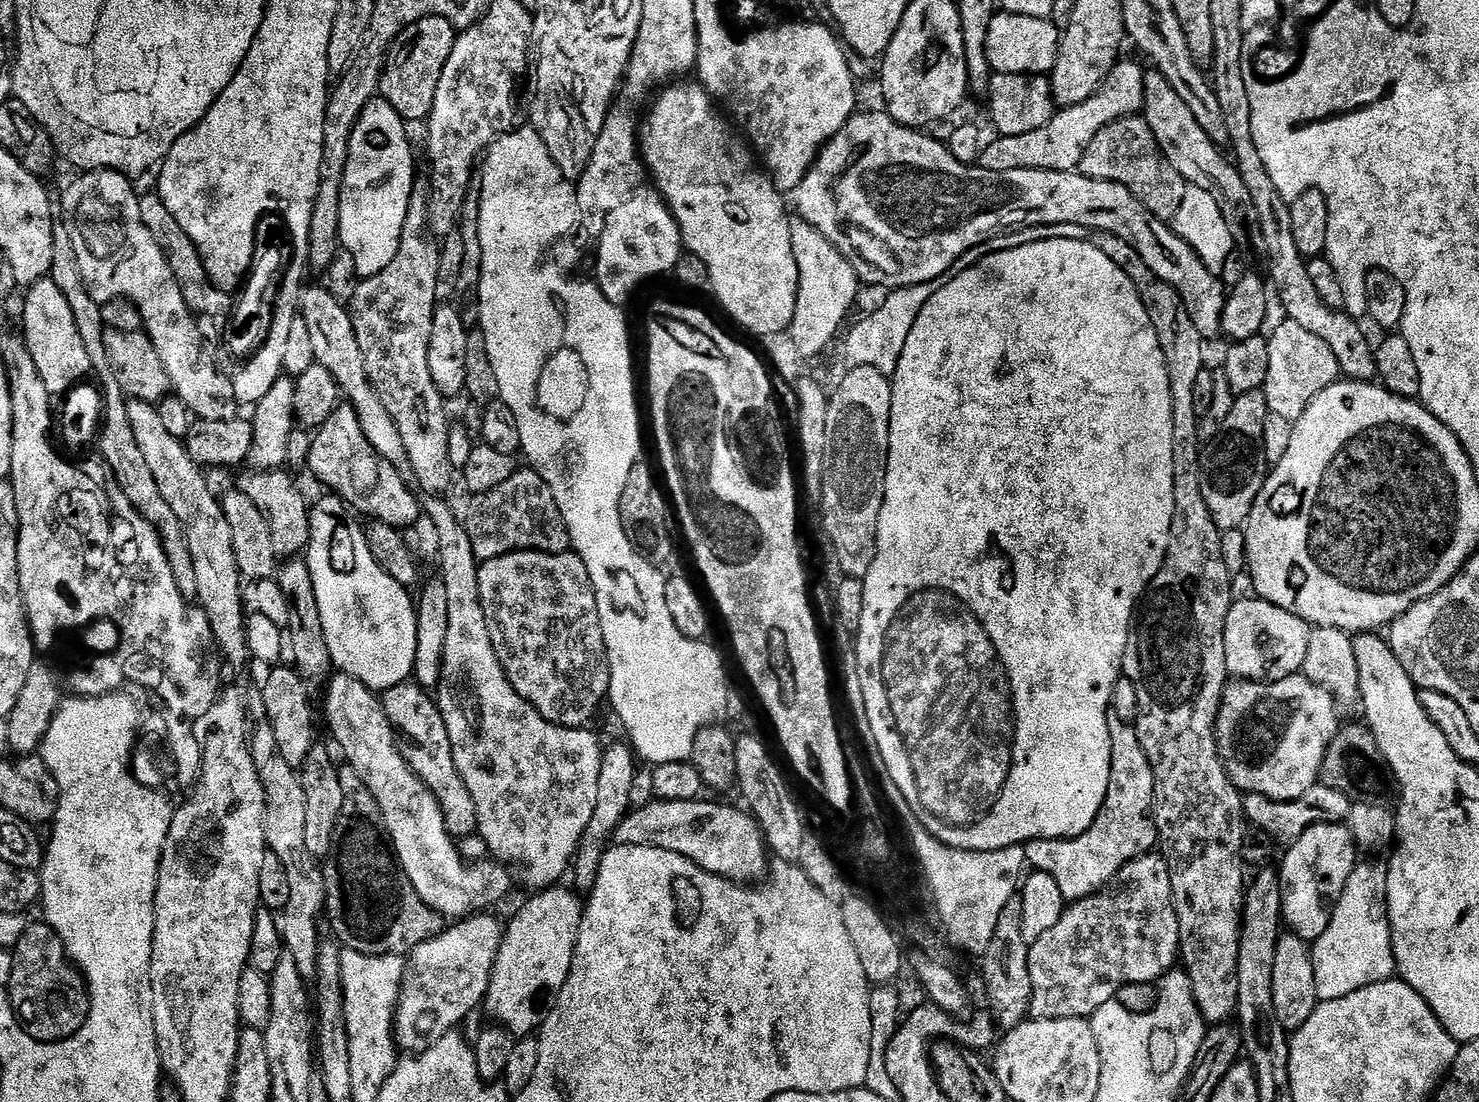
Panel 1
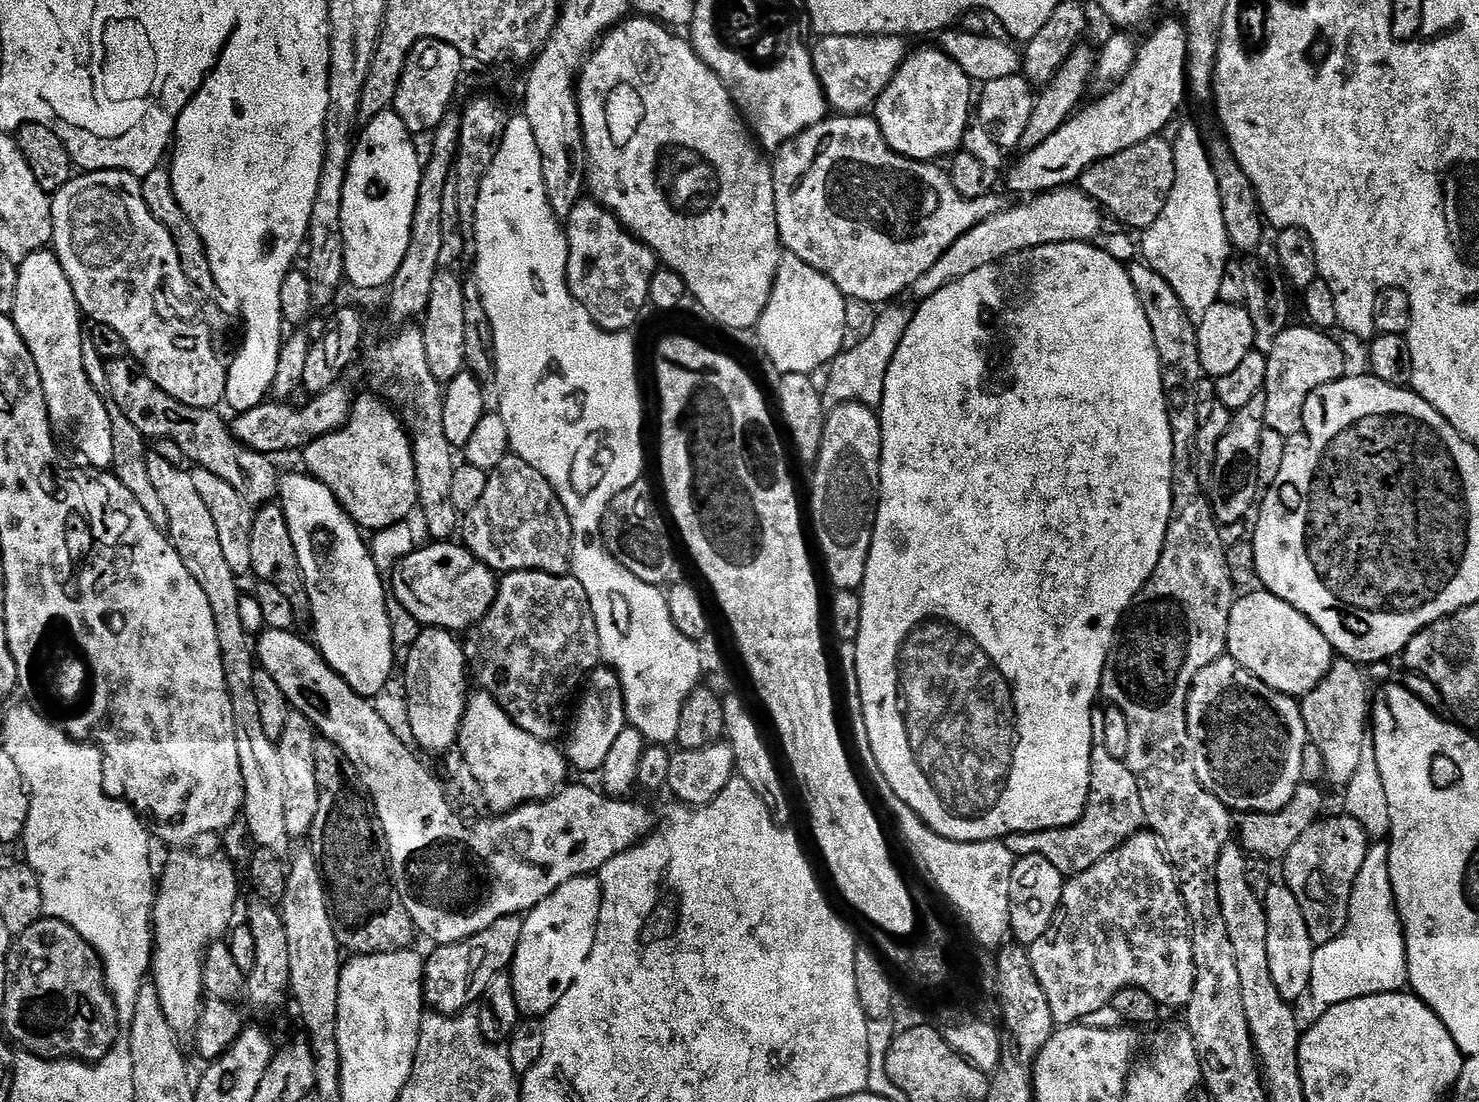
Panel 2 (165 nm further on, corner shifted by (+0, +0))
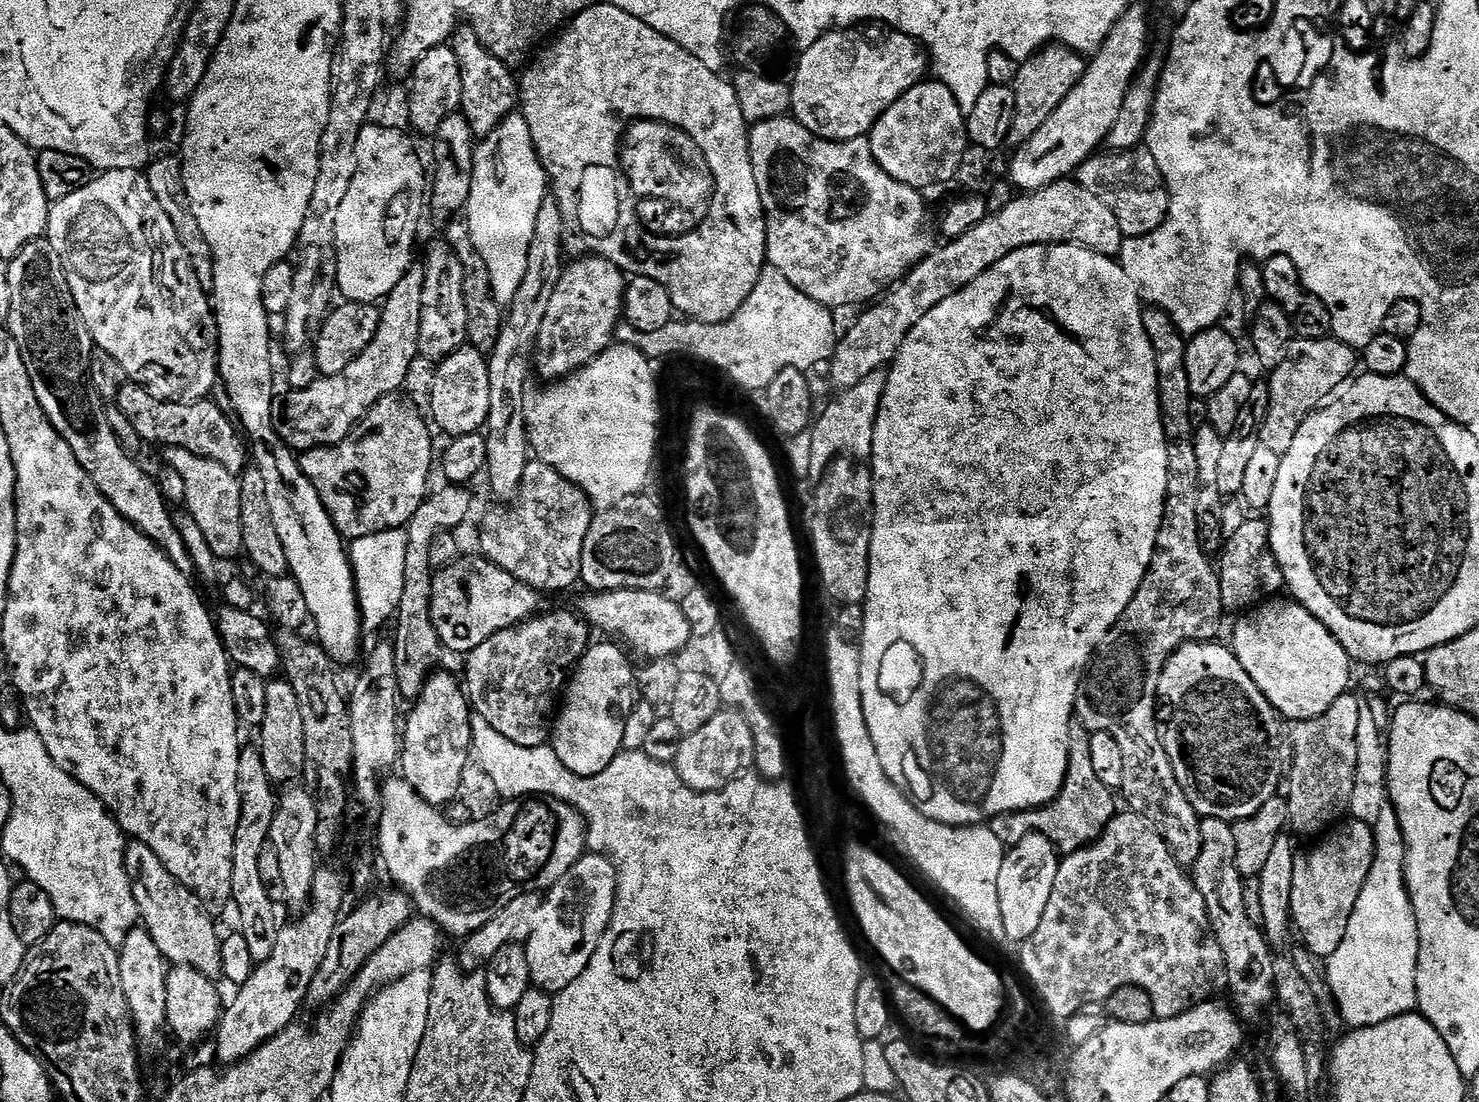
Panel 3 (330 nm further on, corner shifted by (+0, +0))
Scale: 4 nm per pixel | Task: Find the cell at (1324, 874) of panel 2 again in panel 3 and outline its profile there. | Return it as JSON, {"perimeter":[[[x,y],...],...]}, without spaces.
{"perimeter":[[[1348,818],[1313,844],[1316,845],[1309,852],[1296,853],[1294,890],[1290,890],[1292,923],[1298,936],[1304,939],[1303,947],[1317,958],[1326,958],[1334,954],[1334,950],[1342,946],[1342,938],[1346,938],[1350,914],[1354,914],[1354,906],[1358,906],[1358,894],[1362,894],[1374,862],[1376,833],[1366,822]]]}

